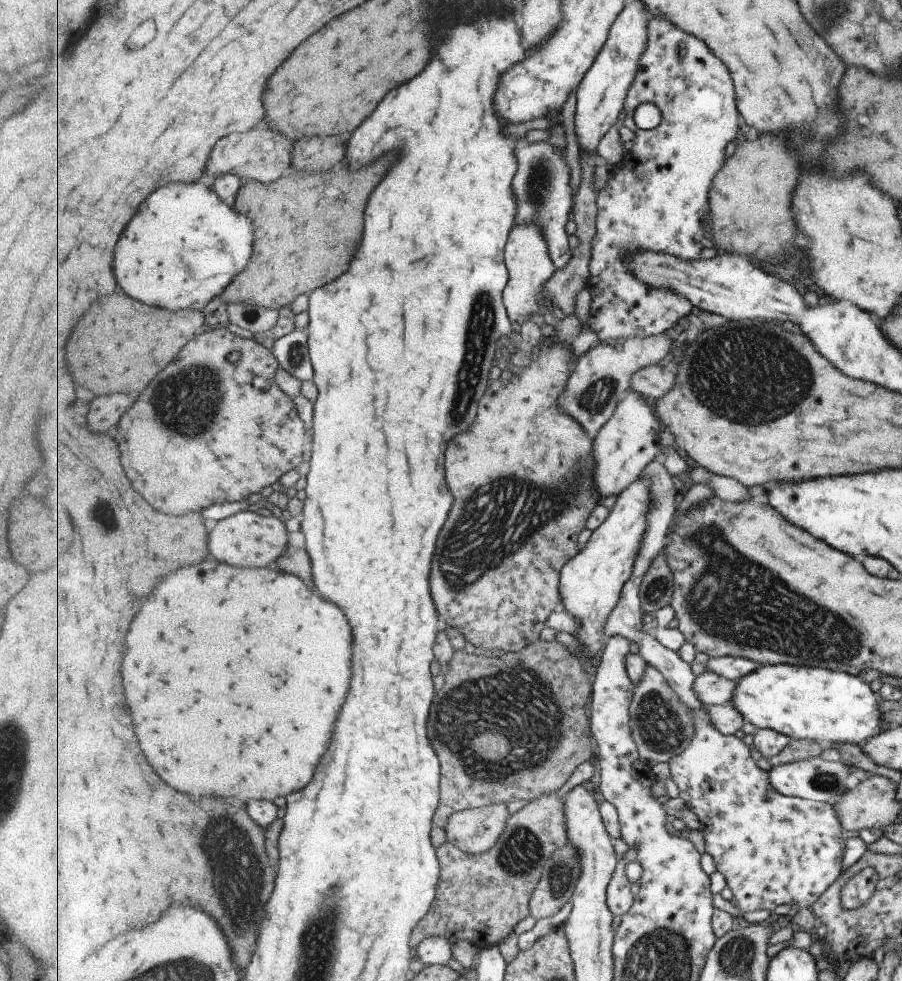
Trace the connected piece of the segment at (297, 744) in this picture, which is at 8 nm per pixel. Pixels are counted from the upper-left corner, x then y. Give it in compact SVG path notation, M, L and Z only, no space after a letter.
M207 558L207 562L203 562L203 564L193 564L193 566L175 570L171 576L167 576L163 582L159 582L159 586L155 586L155 590L151 592L151 598L147 598L147 602L143 602L143 610L137 614L135 622L131 624L129 636L127 636L123 678L125 678L123 684L127 686L127 704L129 704L129 710L131 710L131 716L135 722L135 732L139 736L143 752L147 754L147 760L151 762L151 766L155 766L155 772L165 782L171 782L171 786L175 786L177 790L183 790L183 792L195 794L195 796L231 796L231 798L239 798L243 802L255 800L255 798L277 800L281 796L285 798L287 794L303 790L313 780L321 758L327 754L327 750L331 746L331 740L333 740L333 734L337 728L337 720L339 720L339 714L347 700L347 694L351 688L351 678L353 678L353 628L351 628L349 618L343 612L343 608L339 608L335 602L323 598L321 594L313 592L301 578L297 578L293 574L275 572L269 568L235 568L235 566L215 562L215 558Z

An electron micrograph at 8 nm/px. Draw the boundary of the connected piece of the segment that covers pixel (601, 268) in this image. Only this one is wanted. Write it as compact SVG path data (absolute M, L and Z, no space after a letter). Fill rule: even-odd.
M665 18L651 20L647 48L639 60L639 72L627 96L627 114L629 116L625 126L635 134L635 148L623 154L622 161L614 165L615 176L607 182L605 190L598 194L597 234L593 238L588 286L592 296L589 323L597 331L600 341L658 337L695 312L693 304L677 292L651 288L649 284L641 282L631 272L627 258L647 250L671 254L683 260L701 258L701 242L707 232L705 222L711 214L709 192L715 176L727 162L727 146L741 130L735 84L725 62L717 60L717 56L703 40L675 28L675 24ZM643 102L655 102L661 108L663 122L659 128L645 131L635 124L634 114Z

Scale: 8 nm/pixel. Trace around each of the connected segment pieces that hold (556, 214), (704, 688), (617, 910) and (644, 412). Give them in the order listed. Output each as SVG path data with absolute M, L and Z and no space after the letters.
M540 141L519 146L517 162L519 162L519 172L515 174L515 182L513 182L513 194L519 206L516 224L539 226L543 230L543 236L547 238L556 269L565 268L573 258L565 226L569 218L572 218L571 212L574 212L571 166L567 154L563 148L557 148L547 141Z
M703 672L695 678L693 688L703 704L726 705L733 700L737 681L721 678L713 672Z
M621 857L618 869L615 871L615 876L607 891L607 904L615 916L627 914L635 902L635 896L631 892L631 883L627 874L627 862L625 862L625 858Z
M632 390L625 395L615 414L595 436L595 452L599 458L599 464L595 468L595 478L599 476L599 480L595 482L597 482L599 501L609 496L618 499L629 486L637 482L643 470L655 458L661 457L664 447L659 442L661 440L659 434L663 428L650 399Z

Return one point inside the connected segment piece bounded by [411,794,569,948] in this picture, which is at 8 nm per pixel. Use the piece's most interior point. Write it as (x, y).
(481, 897)

